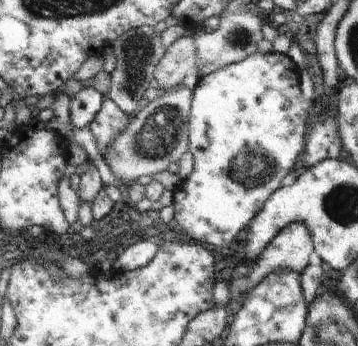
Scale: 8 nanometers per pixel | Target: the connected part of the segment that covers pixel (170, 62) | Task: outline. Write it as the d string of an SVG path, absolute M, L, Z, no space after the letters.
M182 37L165 49L162 60L156 64L153 79L161 89L173 89L183 83L184 78L196 75L197 52L193 37Z

